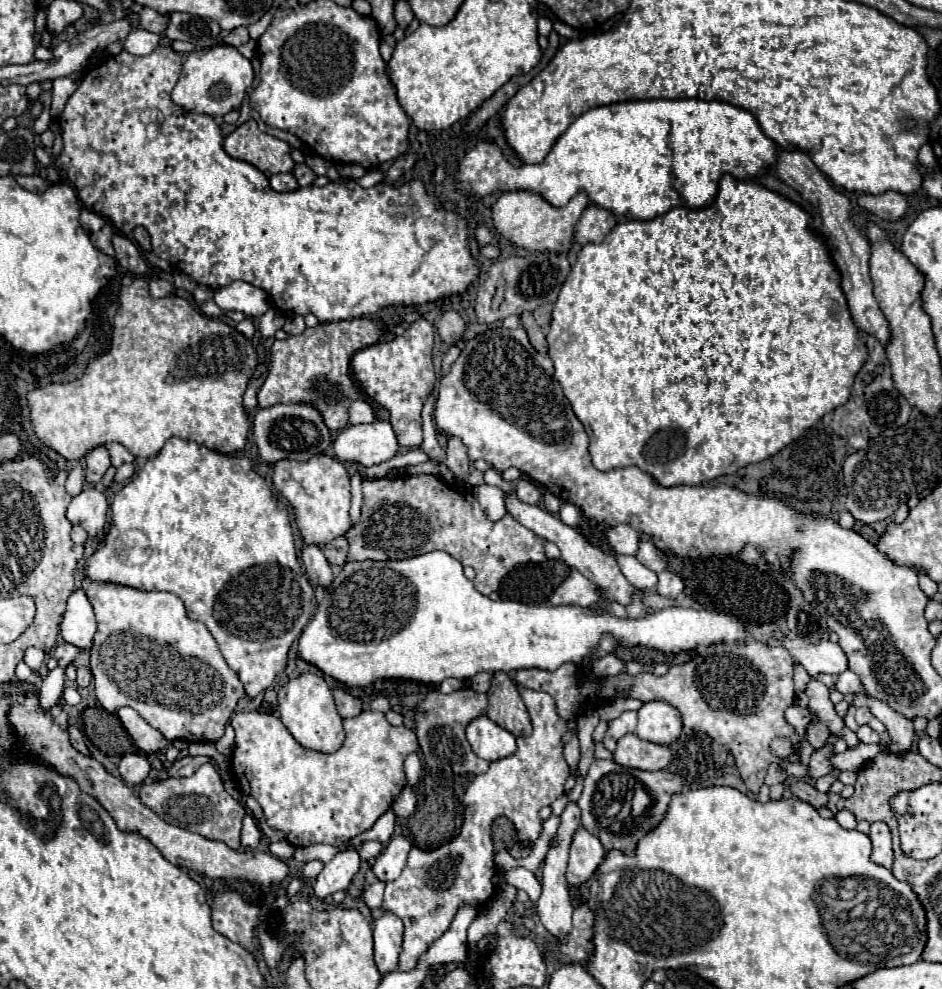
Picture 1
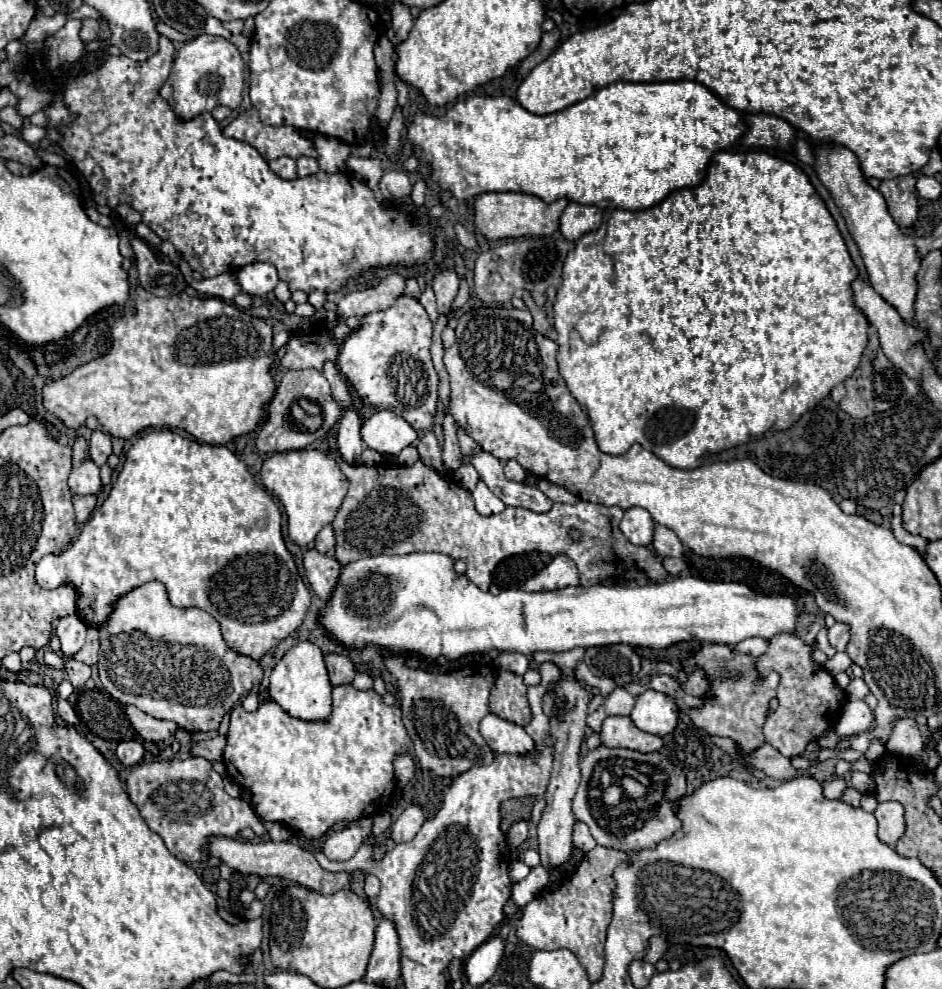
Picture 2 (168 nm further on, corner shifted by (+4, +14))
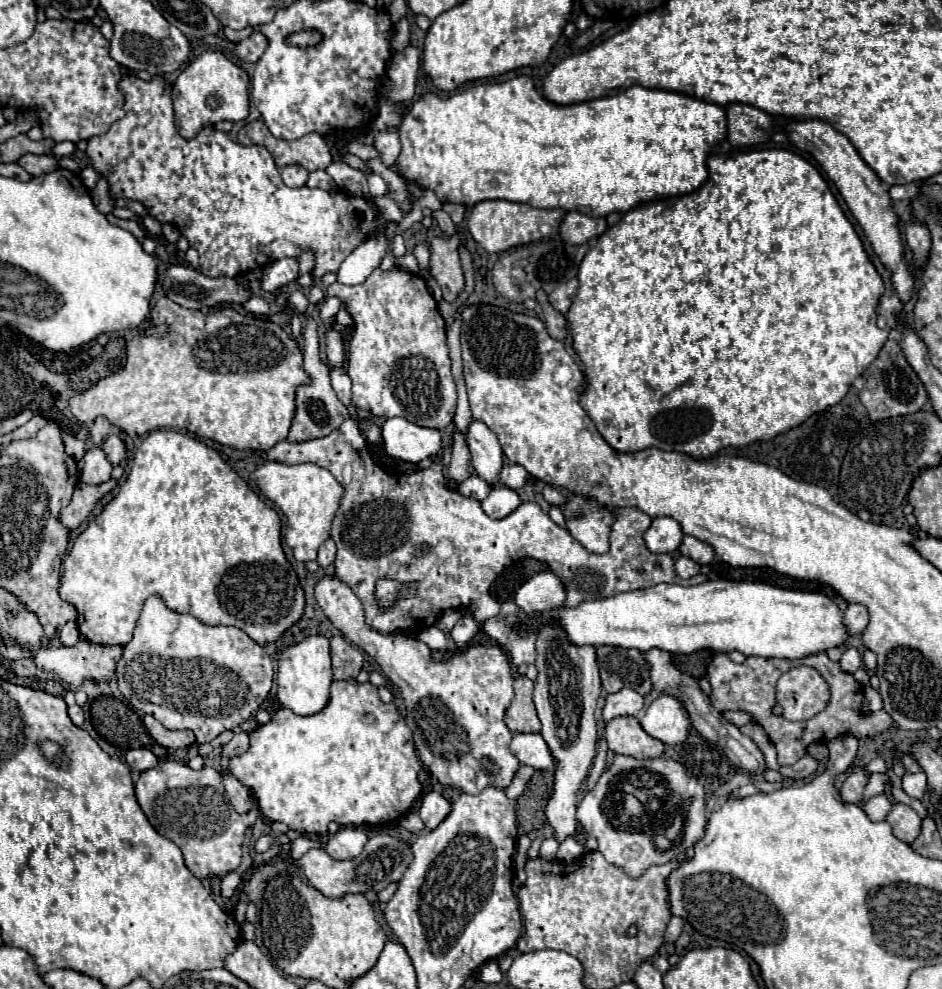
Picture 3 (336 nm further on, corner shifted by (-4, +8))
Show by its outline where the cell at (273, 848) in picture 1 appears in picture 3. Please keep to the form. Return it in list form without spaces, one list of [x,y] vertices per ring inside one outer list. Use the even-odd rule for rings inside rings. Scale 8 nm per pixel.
[[[161,762],[159,766],[141,772],[135,782],[135,794],[147,820],[159,834],[181,848],[185,866],[197,878],[221,876],[241,864],[245,832],[255,826],[259,812],[255,808],[245,814],[237,812],[223,786],[221,774],[215,768],[203,766],[201,770],[191,770],[181,762]]]

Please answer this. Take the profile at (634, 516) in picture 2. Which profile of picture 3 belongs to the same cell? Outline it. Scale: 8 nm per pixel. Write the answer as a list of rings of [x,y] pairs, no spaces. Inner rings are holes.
[[[667,516],[653,518],[651,526],[643,534],[643,540],[651,552],[665,552],[665,554],[675,552],[677,546],[681,544],[681,538],[683,538],[681,526]]]

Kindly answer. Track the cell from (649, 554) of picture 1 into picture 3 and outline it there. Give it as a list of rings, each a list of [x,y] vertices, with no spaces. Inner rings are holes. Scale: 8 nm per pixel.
[[[683,536],[683,542],[679,546],[679,554],[695,560],[697,564],[711,564],[715,552],[709,544],[693,538],[693,536]]]

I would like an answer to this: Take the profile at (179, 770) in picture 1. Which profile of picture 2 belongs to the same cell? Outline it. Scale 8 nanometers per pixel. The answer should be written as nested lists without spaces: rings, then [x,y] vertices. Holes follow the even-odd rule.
[[[217,736],[217,738],[211,738],[211,740],[205,740],[205,742],[199,742],[191,748],[191,754],[193,756],[201,756],[201,758],[207,758],[209,762],[215,762],[215,760],[223,760],[223,748],[225,748],[225,736]]]

